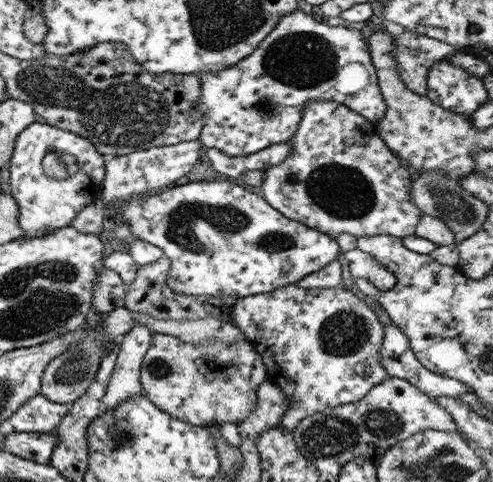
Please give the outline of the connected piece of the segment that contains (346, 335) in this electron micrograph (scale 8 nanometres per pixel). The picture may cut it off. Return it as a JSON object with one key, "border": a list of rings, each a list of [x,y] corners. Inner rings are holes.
{"border":[[[292,283],[288,286],[282,286],[282,288],[278,288],[278,290],[273,290],[270,293],[256,294],[239,299],[229,310],[232,312],[232,317],[234,317],[234,325],[246,335],[248,342],[253,345],[254,351],[262,358],[268,372],[268,380],[276,386],[279,386],[279,388],[285,392],[287,398],[289,398],[289,402],[291,402],[291,412],[282,416],[282,420],[280,420],[280,424],[276,428],[292,432],[302,420],[312,416],[312,414],[316,414],[324,409],[356,402],[364,398],[374,386],[378,386],[384,379],[389,377],[386,370],[384,370],[384,366],[381,365],[381,352],[383,351],[385,328],[379,322],[378,316],[364,301],[357,298],[351,291],[347,291],[341,287],[328,289],[300,288],[300,286],[296,286],[295,283]]]}

